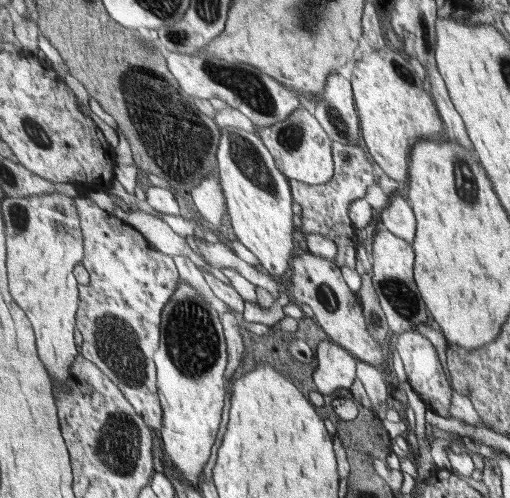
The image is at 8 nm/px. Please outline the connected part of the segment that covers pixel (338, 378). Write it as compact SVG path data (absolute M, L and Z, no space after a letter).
M324 340L320 344L314 357L316 368L313 377L320 393L330 395L338 389L351 389L356 382L358 358L347 349L331 340Z

